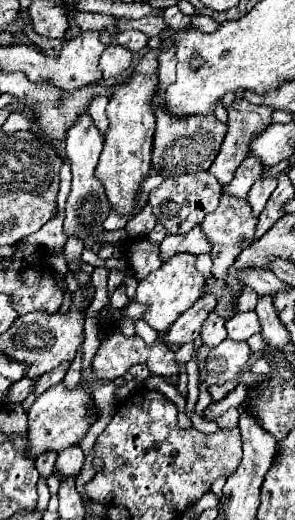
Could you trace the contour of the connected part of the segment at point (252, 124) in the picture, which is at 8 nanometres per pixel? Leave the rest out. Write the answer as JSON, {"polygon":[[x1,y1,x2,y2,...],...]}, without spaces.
{"polygon":[[236,99,228,107,228,133,224,137,222,149,216,155,210,173,222,183,228,185,234,179,234,171,248,157,250,139,270,125,270,107,252,105,244,99]]}

